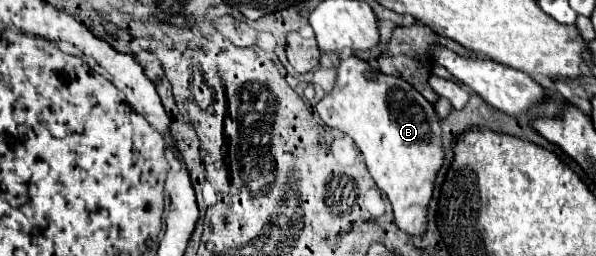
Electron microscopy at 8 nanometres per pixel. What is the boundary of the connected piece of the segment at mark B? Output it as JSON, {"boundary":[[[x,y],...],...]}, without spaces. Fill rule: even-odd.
{"boundary":[[[347,57],[337,69],[335,89],[317,103],[317,113],[327,127],[339,129],[357,143],[371,177],[393,205],[397,227],[423,237],[435,179],[445,163],[441,125],[433,105],[407,81],[383,75],[359,57]]]}

